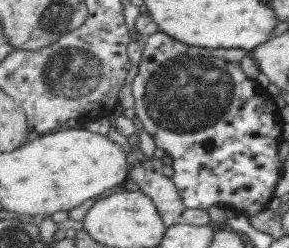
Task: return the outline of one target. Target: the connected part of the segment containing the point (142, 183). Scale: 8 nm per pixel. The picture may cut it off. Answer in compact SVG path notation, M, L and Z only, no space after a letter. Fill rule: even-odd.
M131 164L127 179L132 179L139 189L152 201L165 227L179 223L181 212L185 210L174 181L167 174L154 172L150 166Z

